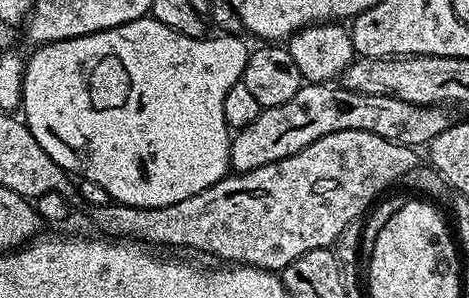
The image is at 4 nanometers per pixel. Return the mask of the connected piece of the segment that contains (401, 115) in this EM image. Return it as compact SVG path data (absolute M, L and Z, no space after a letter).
M304 84L290 100L276 107L263 107L254 124L246 124L246 128L232 134L231 169L245 174L259 166L294 156L294 152L314 144L314 140L322 140L322 136L347 130L374 132L374 136L382 136L403 146L424 148L434 140L434 136L446 132L450 124L448 114L443 106L419 106L394 96L370 96L346 90L340 84Z

